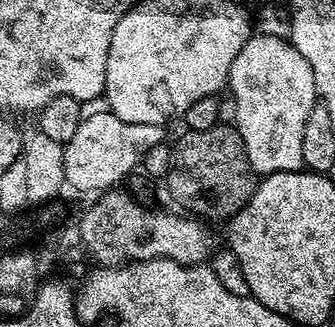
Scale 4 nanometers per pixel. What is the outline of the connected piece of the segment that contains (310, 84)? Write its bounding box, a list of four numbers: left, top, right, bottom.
[227,32,318,173]

